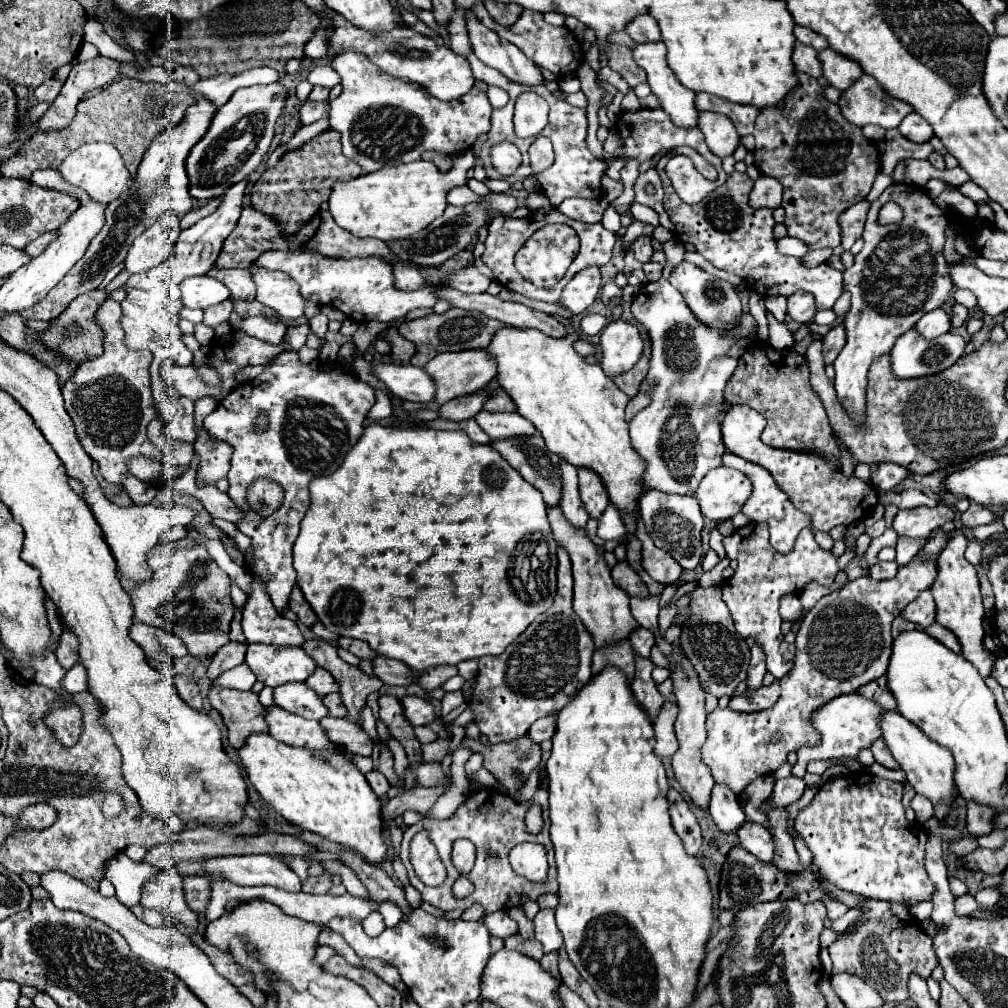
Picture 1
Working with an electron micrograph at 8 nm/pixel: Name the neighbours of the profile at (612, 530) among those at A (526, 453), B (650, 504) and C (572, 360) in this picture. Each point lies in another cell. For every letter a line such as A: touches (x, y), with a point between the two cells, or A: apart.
A: apart
B: apart
C: touches (615, 508)

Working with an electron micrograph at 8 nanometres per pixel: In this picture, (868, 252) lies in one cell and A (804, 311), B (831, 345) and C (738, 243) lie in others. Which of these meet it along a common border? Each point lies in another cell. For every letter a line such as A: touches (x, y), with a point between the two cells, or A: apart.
A: apart
B: touches (843, 345)
C: touches (842, 281)

